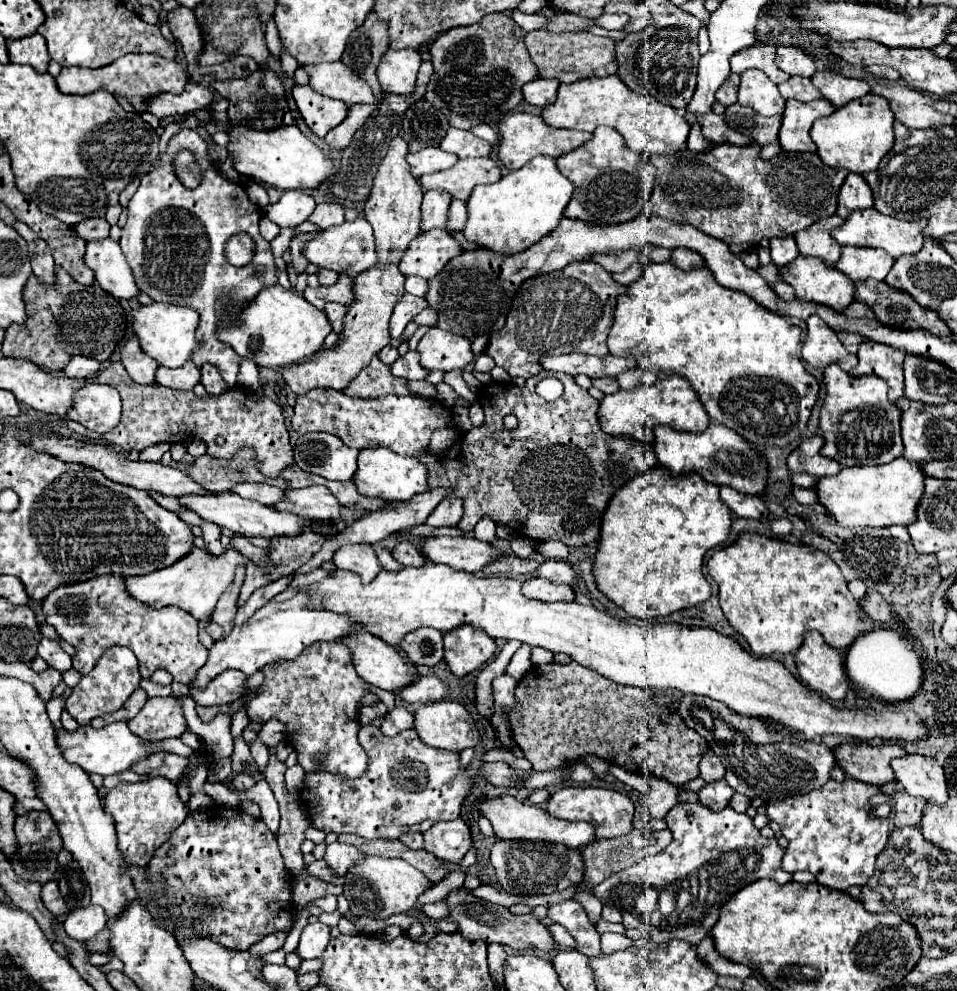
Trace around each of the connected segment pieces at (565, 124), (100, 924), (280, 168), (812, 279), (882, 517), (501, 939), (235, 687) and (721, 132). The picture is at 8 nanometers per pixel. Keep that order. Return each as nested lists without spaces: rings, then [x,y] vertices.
[[[617,75],[591,77],[569,85],[561,83],[557,91],[557,101],[553,105],[547,105],[541,117],[551,127],[577,131],[595,131],[595,127],[599,125],[609,125],[623,135],[629,149],[641,155],[673,155],[675,151],[681,151],[687,143],[691,127],[677,109],[659,103],[655,97],[631,91],[627,85],[621,83]]]
[[[89,905],[83,909],[71,911],[65,919],[65,933],[77,941],[93,939],[107,925],[107,915],[99,905]]]
[[[231,127],[229,153],[235,157],[235,169],[241,175],[249,175],[277,189],[299,189],[317,191],[327,179],[335,175],[335,161],[319,149],[305,133],[297,127],[279,127],[275,131],[255,131],[247,127]]]
[[[799,255],[781,269],[781,277],[795,289],[797,299],[829,305],[839,313],[855,301],[851,279],[837,269],[829,269],[815,257]]]
[[[899,457],[887,465],[845,467],[833,477],[819,479],[815,491],[819,495],[819,501],[837,519],[837,523],[841,527],[849,527],[849,529],[853,529],[853,527],[891,527],[897,523],[903,523],[903,525],[915,523],[915,507],[919,507],[919,499],[923,497],[923,483],[925,483],[925,475],[923,475],[921,465],[909,463],[907,459]]]
[[[459,887],[459,889],[453,889],[445,899],[443,903],[449,907],[449,915],[447,919],[451,919],[453,923],[457,923],[457,931],[469,939],[469,941],[485,941],[485,943],[501,943],[501,945],[509,945],[513,949],[527,949],[527,947],[537,947],[537,949],[543,949],[543,951],[551,951],[555,949],[555,941],[551,937],[551,933],[547,931],[547,927],[537,921],[533,915],[527,915],[527,917],[517,917],[517,915],[511,915],[505,907],[501,905],[493,905],[493,903],[487,903],[483,899],[477,899],[473,895],[473,891],[465,889],[465,887]]]
[[[223,671],[215,679],[211,679],[207,687],[189,687],[189,697],[203,707],[227,705],[243,695],[245,679],[247,675],[243,675],[241,671]]]
[[[707,113],[707,115],[699,115],[697,119],[703,127],[703,135],[707,139],[711,139],[713,143],[731,143],[731,145],[743,145],[743,143],[753,143],[751,139],[747,139],[747,135],[739,135],[735,131],[731,131],[731,127],[727,127],[723,115],[715,115],[715,113]]]

